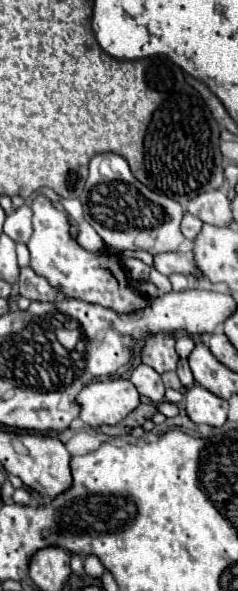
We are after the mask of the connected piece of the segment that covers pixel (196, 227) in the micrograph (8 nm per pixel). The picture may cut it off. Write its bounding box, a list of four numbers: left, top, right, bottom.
[182,212,202,240]

